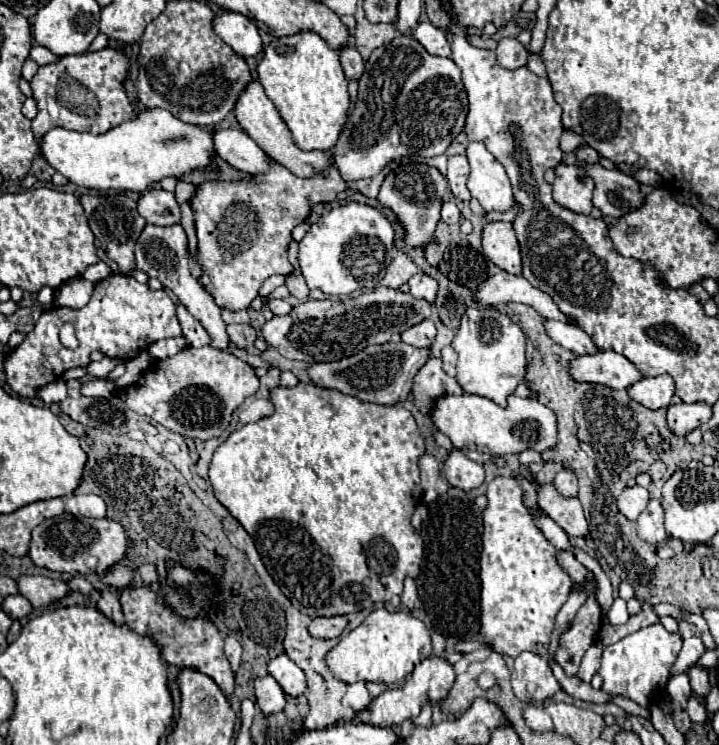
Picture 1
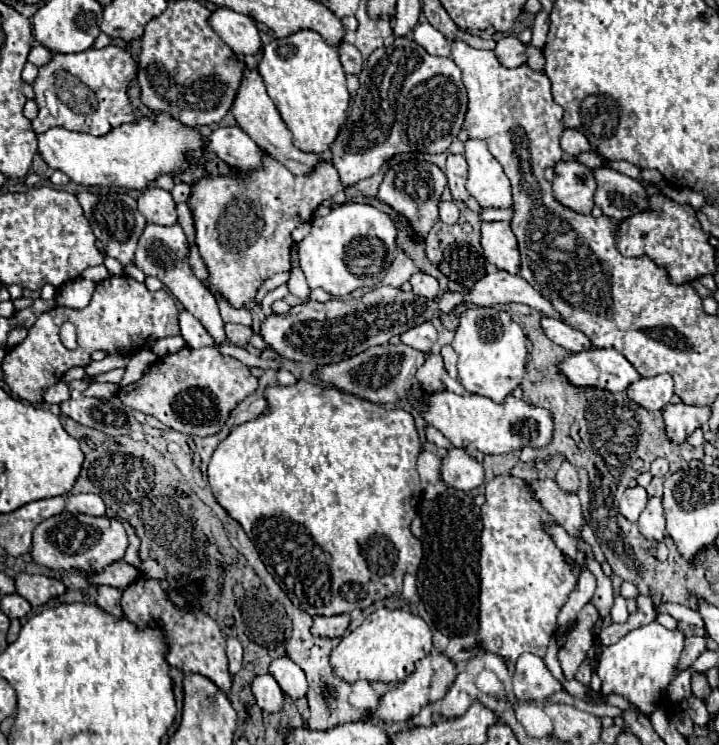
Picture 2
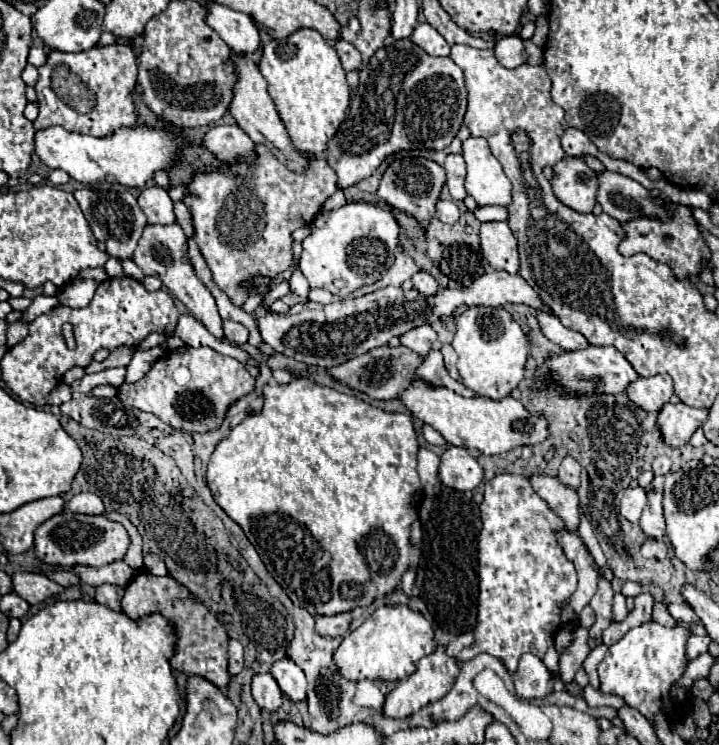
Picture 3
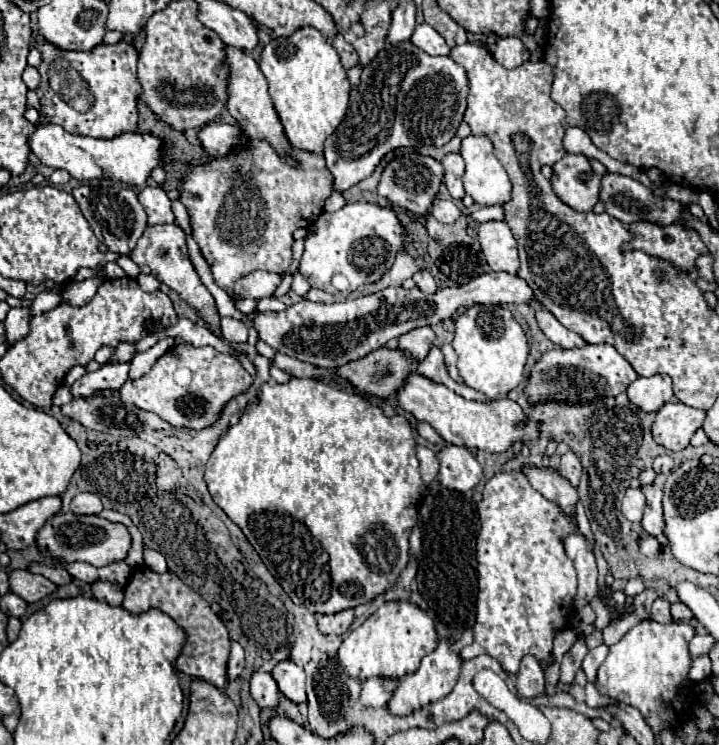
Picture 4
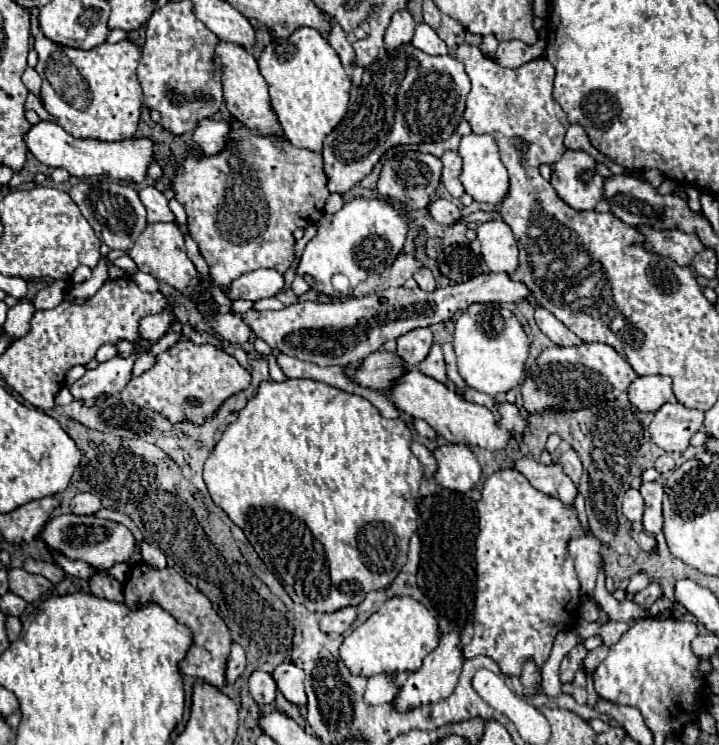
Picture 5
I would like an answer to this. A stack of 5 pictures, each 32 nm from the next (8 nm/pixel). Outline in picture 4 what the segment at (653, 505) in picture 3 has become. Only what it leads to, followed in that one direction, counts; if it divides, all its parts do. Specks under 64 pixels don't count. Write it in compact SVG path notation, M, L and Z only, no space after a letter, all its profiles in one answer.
M658 486L642 488L646 494L646 508L642 518L642 528L650 536L660 536L664 532L664 518L662 518L662 490Z

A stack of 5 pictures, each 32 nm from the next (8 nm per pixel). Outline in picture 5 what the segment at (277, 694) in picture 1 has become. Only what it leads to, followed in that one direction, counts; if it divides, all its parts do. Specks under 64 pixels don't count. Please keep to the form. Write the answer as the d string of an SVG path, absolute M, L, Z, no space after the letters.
M254 670L248 684L250 684L250 694L258 706L268 706L276 700L276 682L268 672Z

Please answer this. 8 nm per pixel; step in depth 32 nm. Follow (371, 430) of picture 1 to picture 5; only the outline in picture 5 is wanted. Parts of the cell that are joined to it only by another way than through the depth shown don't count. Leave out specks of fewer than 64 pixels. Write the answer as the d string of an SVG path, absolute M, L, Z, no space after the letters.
M316 380L262 382L258 394L252 400L248 400L246 408L238 412L236 422L224 430L222 438L218 440L210 458L206 460L204 482L208 486L212 500L228 514L228 518L236 526L242 528L242 532L246 534L248 542L254 546L254 550L258 552L266 568L278 578L278 582L282 582L284 590L296 604L302 604L312 612L336 612L346 606L358 606L368 592L390 586L392 580L400 574L400 570L406 564L408 540L416 532L416 520L418 520L416 502L418 502L418 488L422 482L420 462L412 454L410 444L412 444L412 432L404 422L404 418L386 420L384 416L380 416L378 408L372 406L362 396L348 394L340 388L334 388L326 382L316 382Z

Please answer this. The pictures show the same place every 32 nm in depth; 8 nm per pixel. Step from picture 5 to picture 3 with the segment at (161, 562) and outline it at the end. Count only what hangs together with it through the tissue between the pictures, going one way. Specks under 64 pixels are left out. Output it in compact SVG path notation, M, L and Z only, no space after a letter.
M148 554L144 558L144 566L142 566L148 574L152 576L164 576L166 574L166 566L162 564L162 558L160 556L154 556L154 554Z

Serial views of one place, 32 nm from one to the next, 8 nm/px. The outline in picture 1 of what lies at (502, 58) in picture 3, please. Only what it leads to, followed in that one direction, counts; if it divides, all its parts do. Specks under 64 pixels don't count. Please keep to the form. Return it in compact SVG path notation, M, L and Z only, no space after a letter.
M502 38L502 40L498 42L496 56L498 56L498 62L500 62L502 68L506 68L506 70L516 70L516 68L526 66L528 50L526 50L516 38Z

